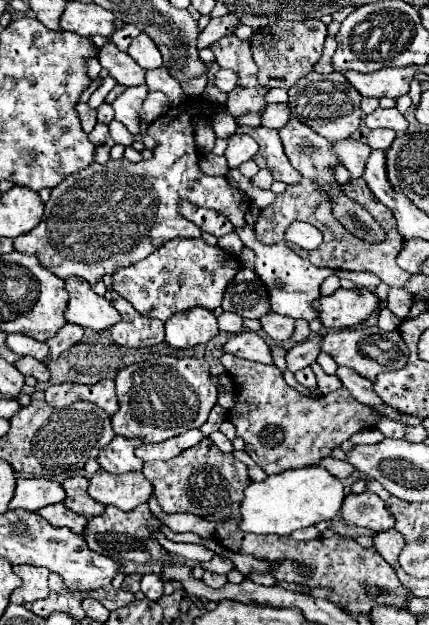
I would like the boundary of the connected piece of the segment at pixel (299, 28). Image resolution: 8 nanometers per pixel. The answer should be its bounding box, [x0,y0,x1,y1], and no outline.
[250,20,328,88]

